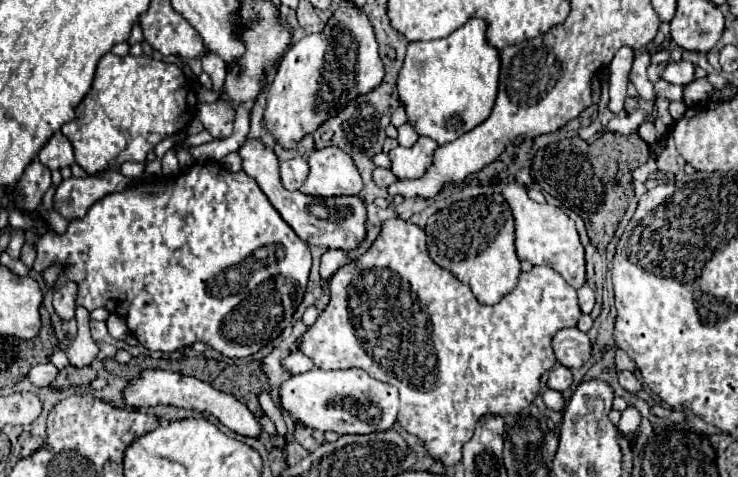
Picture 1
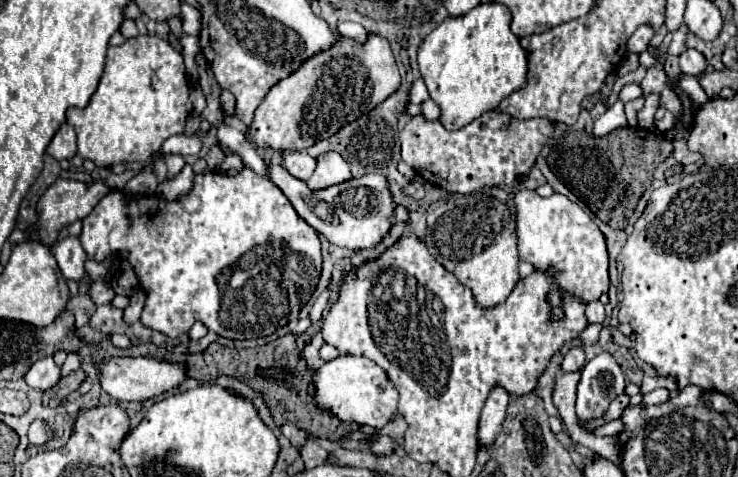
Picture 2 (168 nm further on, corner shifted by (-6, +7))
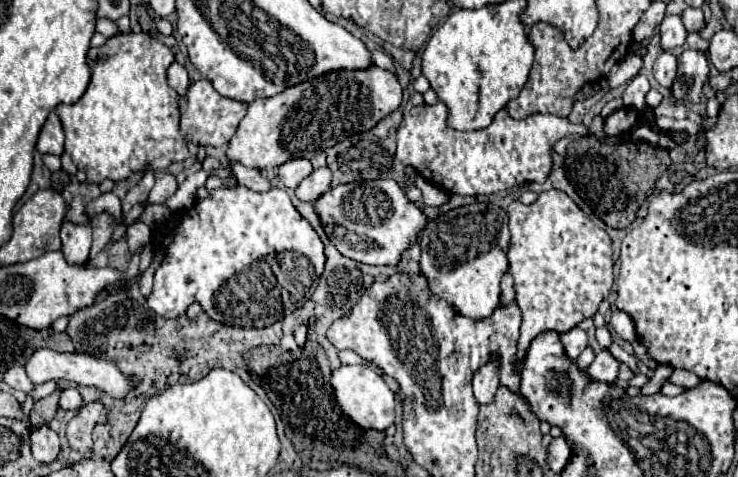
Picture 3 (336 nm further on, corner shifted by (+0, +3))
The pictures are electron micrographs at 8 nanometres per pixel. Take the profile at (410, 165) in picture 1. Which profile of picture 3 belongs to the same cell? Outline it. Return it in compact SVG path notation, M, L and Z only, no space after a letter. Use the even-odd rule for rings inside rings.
M443 101L413 107L403 117L397 131L395 158L403 165L415 167L427 181L433 181L445 191L457 195L489 195L527 181L545 183L553 169L553 145L571 133L589 133L589 129L581 123L575 125L565 117L547 113L513 119L505 109L501 109L493 123L479 131L457 131L447 125L447 117L449 109Z

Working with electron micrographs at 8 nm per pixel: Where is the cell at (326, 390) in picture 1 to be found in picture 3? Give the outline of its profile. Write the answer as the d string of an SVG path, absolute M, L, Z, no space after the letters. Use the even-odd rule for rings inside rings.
M343 365L333 371L331 385L335 389L335 397L337 397L337 403L341 405L343 413L353 417L353 421L357 421L357 425L361 425L365 429L377 429L377 431L385 431L387 427L393 425L393 421L395 421L395 395L387 387L387 383L371 367Z

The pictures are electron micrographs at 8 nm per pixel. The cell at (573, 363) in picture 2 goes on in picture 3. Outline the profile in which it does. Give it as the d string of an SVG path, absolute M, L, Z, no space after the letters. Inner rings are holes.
M573 327L573 329L569 329L561 335L561 341L565 345L565 351L567 351L569 359L577 359L579 353L587 347L587 333L579 327Z

